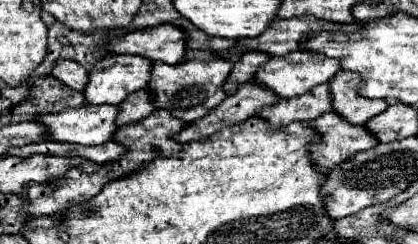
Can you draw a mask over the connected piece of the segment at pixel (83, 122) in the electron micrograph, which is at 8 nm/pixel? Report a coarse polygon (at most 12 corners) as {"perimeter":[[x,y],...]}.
{"perimeter":[[117,106],[37,116],[47,140],[95,146],[117,130]]}

